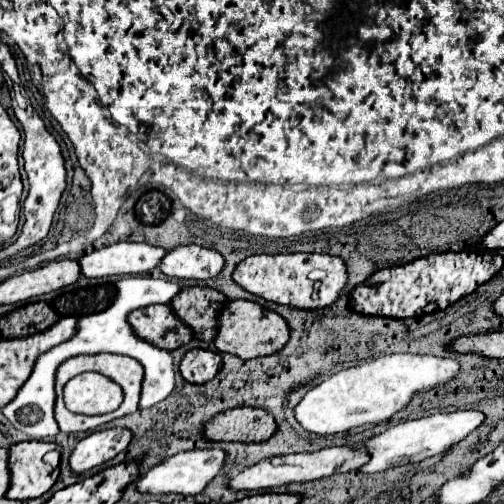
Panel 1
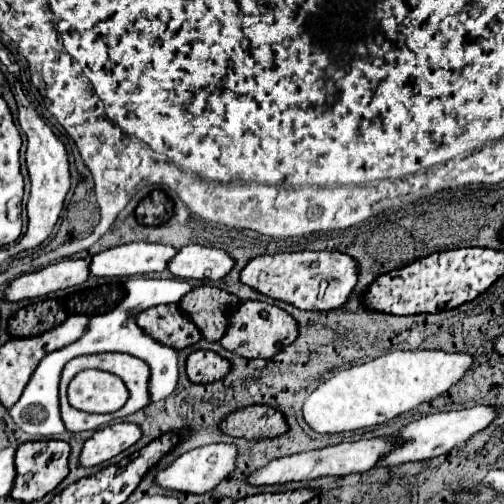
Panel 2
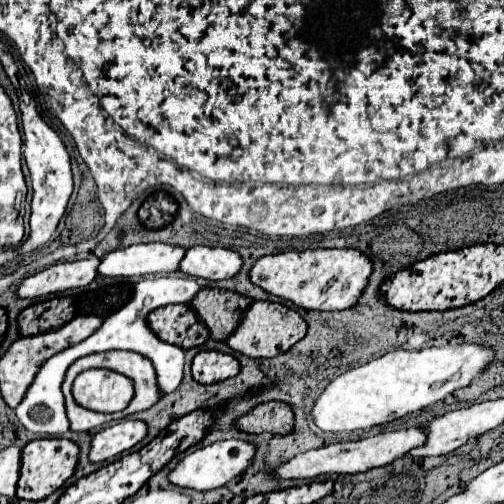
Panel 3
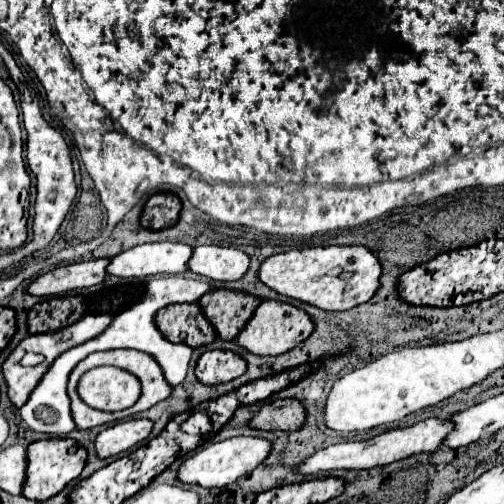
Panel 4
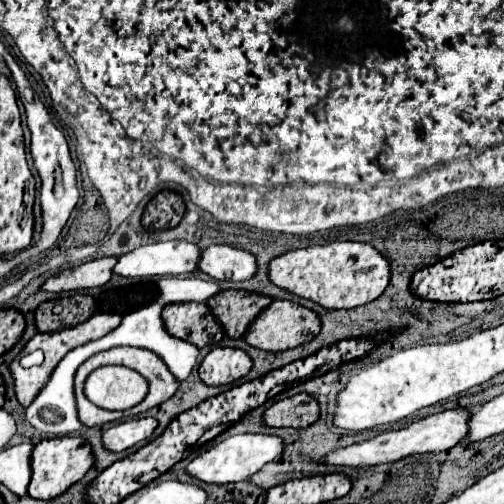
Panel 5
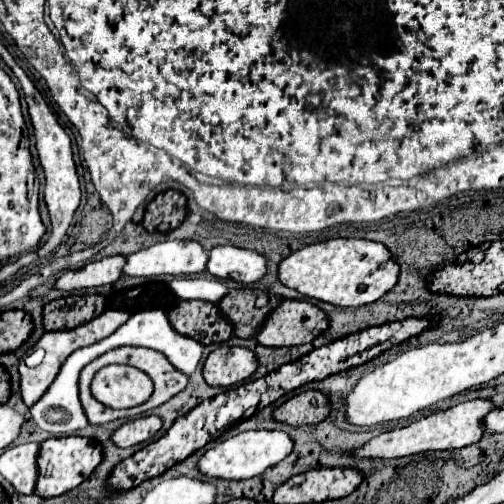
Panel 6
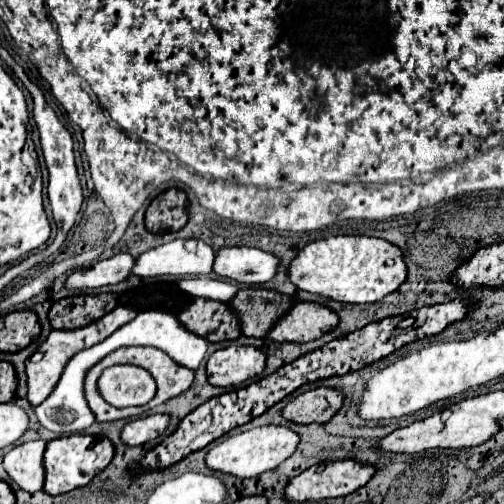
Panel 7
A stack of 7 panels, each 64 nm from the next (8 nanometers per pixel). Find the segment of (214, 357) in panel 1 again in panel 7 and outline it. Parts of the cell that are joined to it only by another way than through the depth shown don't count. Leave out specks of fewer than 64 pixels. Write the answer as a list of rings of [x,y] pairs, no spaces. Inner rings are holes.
[[[226,346],[216,350],[206,364],[208,382],[220,388],[234,388],[264,370],[264,352],[252,346]]]

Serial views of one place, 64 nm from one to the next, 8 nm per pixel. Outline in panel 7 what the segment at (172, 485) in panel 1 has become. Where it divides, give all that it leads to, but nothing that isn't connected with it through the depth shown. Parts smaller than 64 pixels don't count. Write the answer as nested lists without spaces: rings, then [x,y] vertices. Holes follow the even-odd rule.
[[[260,426],[260,428],[252,428],[236,436],[230,436],[224,442],[216,444],[214,448],[208,450],[204,462],[214,472],[230,474],[236,478],[252,478],[252,476],[260,476],[266,470],[276,468],[286,458],[290,458],[298,446],[298,440],[300,440],[298,434],[286,426]]]

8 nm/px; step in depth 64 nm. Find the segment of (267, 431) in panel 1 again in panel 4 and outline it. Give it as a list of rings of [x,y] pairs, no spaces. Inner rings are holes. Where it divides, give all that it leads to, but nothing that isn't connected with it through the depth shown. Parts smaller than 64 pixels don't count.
[[[274,400],[264,404],[250,420],[256,430],[298,430],[304,424],[304,408],[298,400]]]

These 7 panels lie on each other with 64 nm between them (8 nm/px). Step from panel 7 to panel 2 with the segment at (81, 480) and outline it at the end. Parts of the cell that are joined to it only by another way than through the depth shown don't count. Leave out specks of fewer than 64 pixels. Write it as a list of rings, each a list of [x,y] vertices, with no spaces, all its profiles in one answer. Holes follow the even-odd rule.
[[[36,440],[36,442],[24,442],[16,448],[14,464],[16,464],[16,478],[10,492],[10,498],[22,500],[22,502],[34,502],[52,492],[68,474],[68,454],[70,446],[62,440]],[[52,454],[60,454],[58,460],[50,460]]]

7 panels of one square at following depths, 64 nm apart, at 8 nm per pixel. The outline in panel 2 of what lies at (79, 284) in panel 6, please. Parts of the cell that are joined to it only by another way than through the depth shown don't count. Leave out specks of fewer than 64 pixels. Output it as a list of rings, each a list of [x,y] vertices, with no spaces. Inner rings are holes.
[[[60,260],[48,264],[42,270],[10,280],[4,290],[4,300],[22,302],[30,298],[40,298],[50,292],[82,284],[86,282],[86,278],[88,278],[88,260]]]

